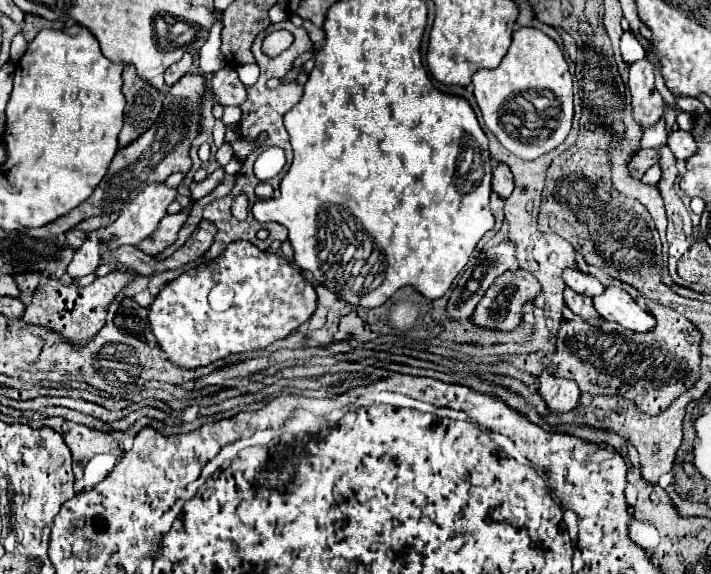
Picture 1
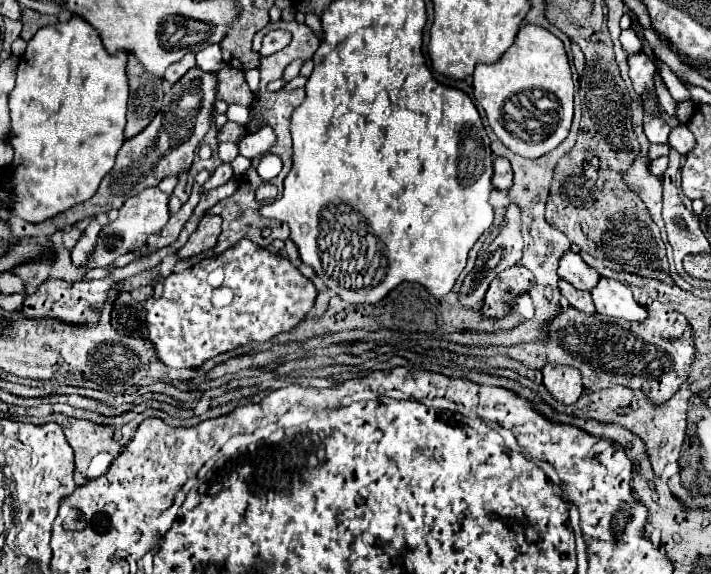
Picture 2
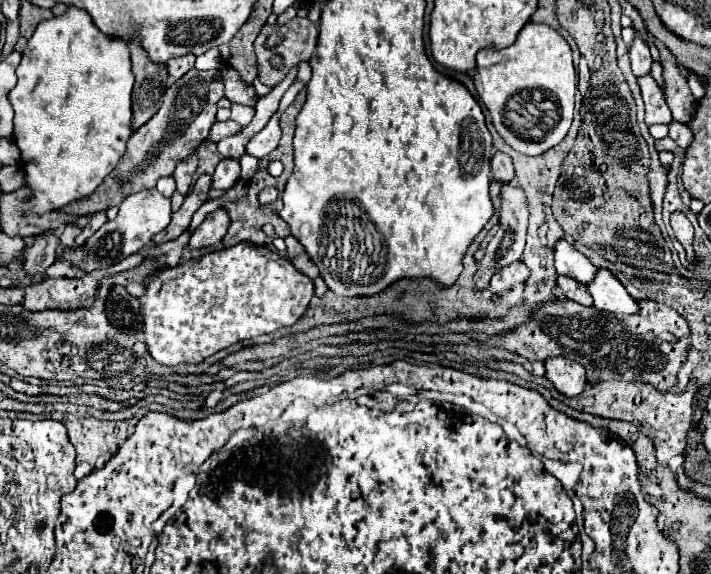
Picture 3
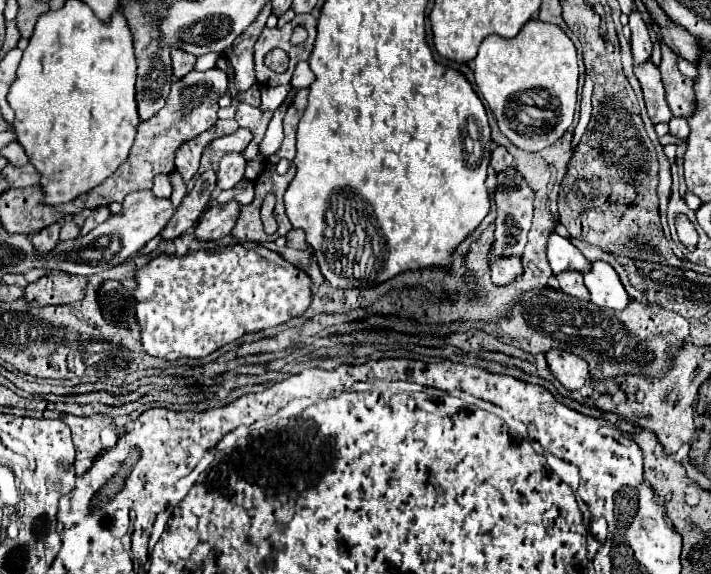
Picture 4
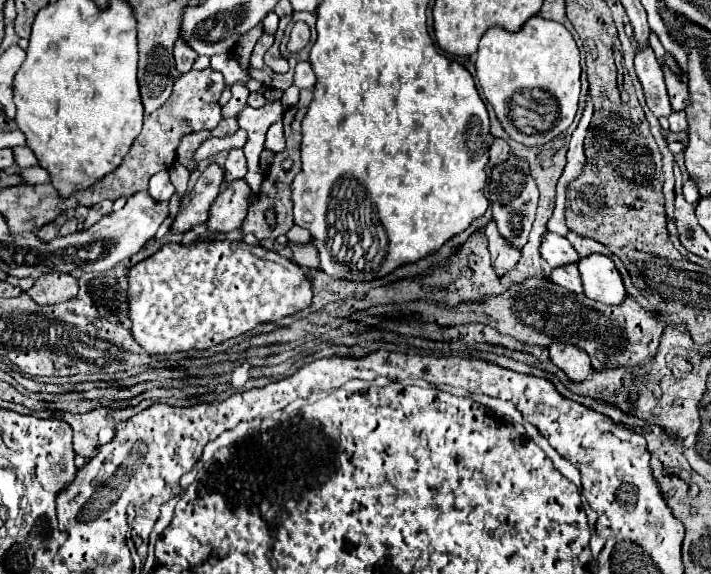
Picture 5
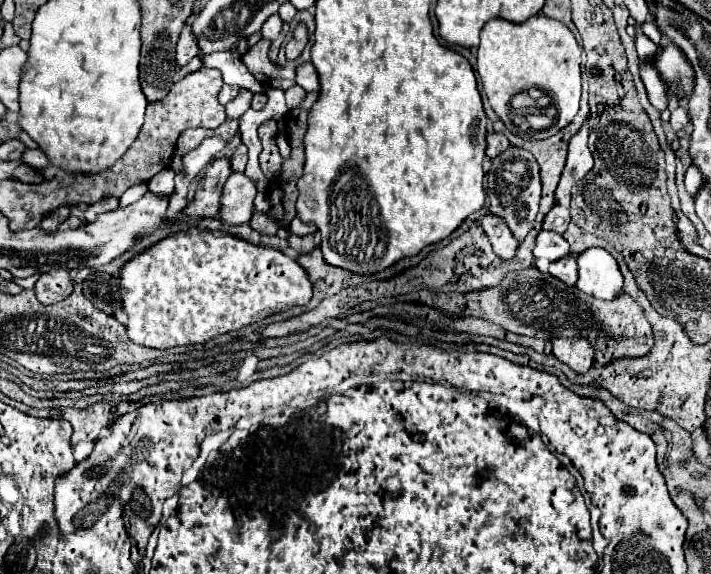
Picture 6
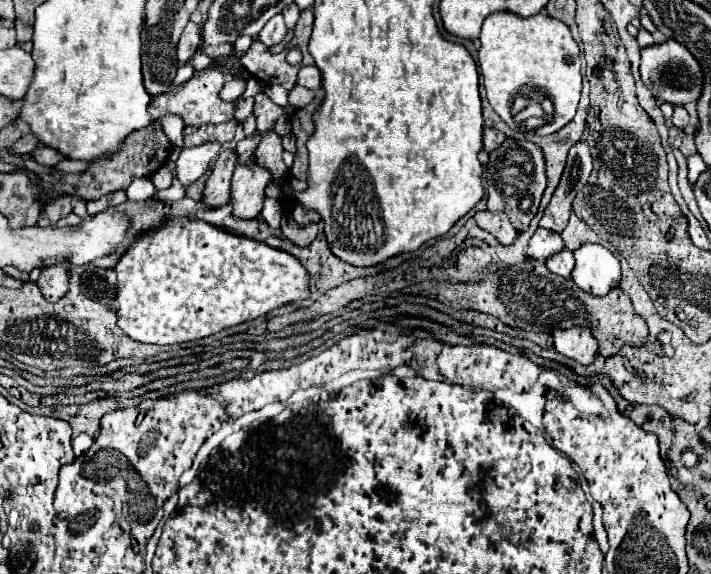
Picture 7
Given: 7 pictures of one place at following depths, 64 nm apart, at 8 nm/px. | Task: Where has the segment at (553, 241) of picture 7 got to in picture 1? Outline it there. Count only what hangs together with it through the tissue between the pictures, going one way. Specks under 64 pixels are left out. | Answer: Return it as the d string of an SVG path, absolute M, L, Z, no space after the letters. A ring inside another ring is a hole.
M566 268L564 270L564 282L568 288L572 288L574 292L578 294L584 294L588 298L594 298L598 296L600 292L604 292L604 286L590 274L582 274L580 270L572 270L572 268Z

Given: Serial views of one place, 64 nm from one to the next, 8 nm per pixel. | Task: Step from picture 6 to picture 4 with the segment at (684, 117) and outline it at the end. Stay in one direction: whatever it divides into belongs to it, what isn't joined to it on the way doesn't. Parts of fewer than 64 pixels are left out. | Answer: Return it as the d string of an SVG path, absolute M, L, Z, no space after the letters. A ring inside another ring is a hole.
M672 118L668 124L670 124L670 134L686 142L686 138L688 138L688 132L690 132L686 118Z

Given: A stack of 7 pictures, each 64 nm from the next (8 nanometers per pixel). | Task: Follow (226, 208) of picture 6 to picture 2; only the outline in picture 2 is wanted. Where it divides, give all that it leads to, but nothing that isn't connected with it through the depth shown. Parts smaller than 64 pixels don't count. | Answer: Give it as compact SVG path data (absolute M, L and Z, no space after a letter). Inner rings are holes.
M204 216L196 228L196 232L188 238L188 242L178 250L178 258L190 258L200 252L210 250L216 244L216 238L220 234L220 216Z

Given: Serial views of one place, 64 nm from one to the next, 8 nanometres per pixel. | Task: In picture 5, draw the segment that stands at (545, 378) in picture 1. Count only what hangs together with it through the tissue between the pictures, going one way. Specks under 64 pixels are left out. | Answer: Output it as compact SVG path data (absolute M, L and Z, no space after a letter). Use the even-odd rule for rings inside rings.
M552 344L550 360L572 382L584 382L588 378L588 374L592 372L590 356L580 348L572 348L570 344Z

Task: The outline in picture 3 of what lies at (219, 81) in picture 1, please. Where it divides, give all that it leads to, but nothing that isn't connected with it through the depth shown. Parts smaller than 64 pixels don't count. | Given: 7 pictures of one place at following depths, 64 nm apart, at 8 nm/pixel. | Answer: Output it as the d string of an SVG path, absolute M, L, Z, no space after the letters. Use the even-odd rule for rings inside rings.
M226 66L222 70L222 78L224 78L224 96L230 102L244 104L244 106L256 106L258 96L254 92L254 88L250 84L244 84L244 80L240 80L240 76L234 68Z

